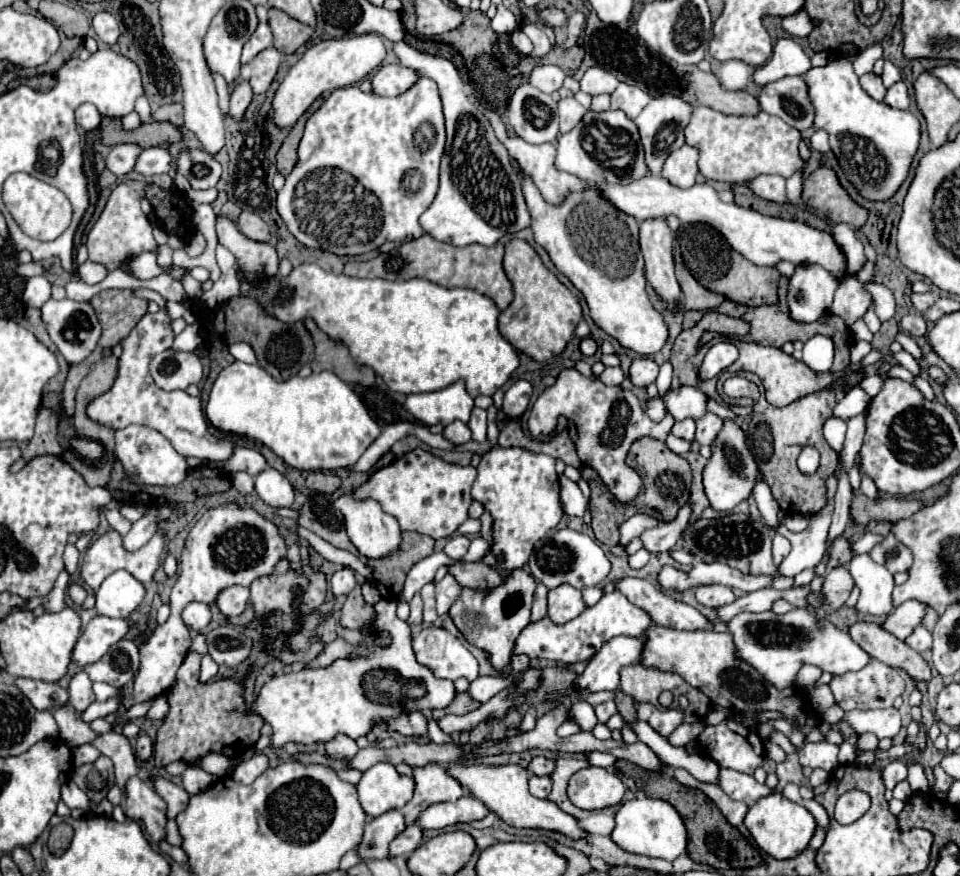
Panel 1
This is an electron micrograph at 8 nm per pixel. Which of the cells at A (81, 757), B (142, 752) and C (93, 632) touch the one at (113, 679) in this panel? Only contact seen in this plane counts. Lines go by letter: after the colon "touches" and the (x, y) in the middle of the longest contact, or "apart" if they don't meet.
A: apart
B: apart
C: touches (102, 655)

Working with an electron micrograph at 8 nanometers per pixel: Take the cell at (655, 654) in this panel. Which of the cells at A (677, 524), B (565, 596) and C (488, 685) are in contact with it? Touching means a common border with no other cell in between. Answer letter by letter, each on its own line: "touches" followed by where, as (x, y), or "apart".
A: apart
B: apart
C: apart

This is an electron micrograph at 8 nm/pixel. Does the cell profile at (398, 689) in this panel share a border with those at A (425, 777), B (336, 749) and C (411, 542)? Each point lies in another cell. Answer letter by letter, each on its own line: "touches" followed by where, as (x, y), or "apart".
A: apart
B: touches (342, 734)
C: touches (389, 599)

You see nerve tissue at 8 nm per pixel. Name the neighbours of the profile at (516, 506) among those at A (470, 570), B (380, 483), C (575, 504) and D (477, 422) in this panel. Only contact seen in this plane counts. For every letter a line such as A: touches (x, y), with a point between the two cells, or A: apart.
A: touches (492, 567)
B: touches (473, 485)
C: touches (559, 497)
D: touches (486, 425)

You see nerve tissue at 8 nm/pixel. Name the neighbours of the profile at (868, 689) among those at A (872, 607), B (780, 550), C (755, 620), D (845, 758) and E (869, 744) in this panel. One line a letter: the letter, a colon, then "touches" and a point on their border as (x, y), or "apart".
A: apart
B: apart
C: touches (852, 670)
D: apart
E: apart

